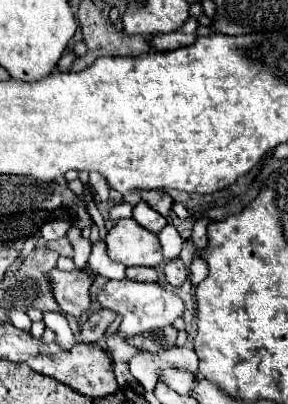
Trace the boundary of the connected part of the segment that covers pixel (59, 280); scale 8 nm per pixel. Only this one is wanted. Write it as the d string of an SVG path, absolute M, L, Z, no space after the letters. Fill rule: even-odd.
M55 268L49 272L49 278L53 280L55 300L59 302L65 314L79 318L83 312L91 308L91 296L89 296L91 280L85 272L81 270L63 272Z

